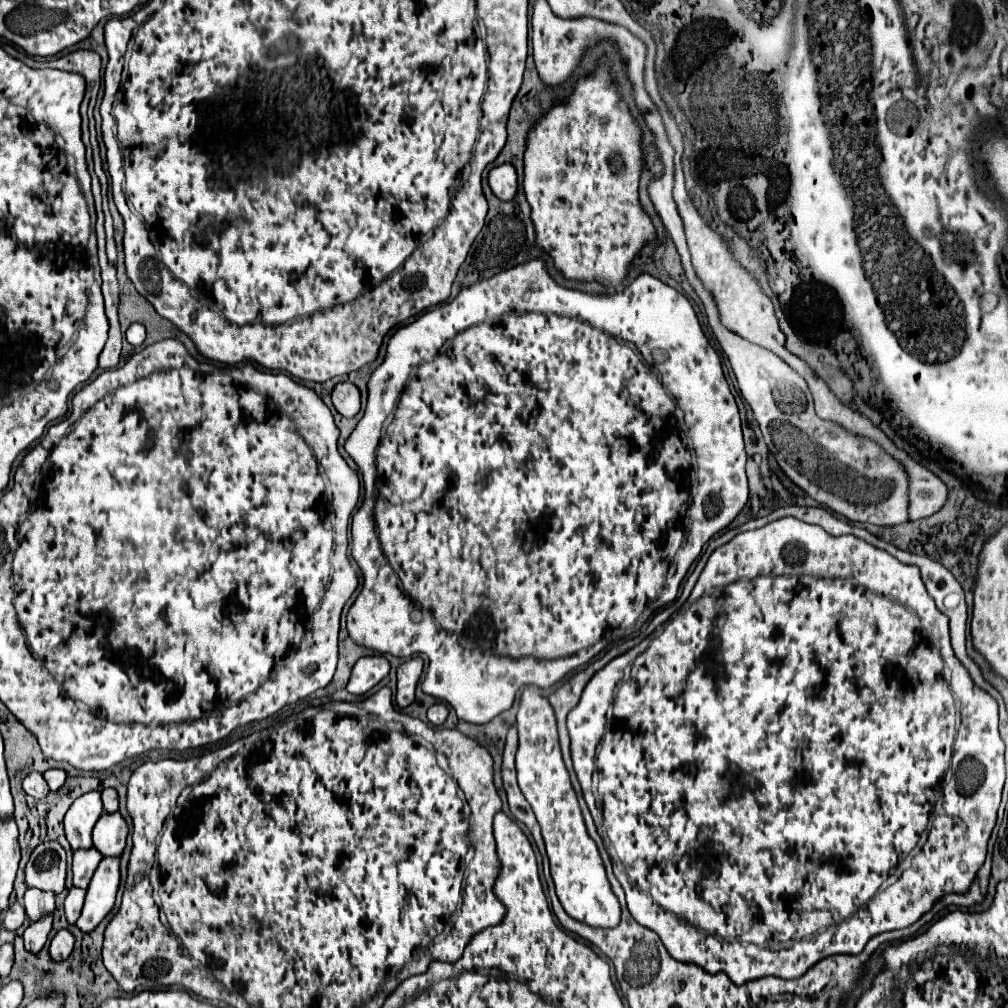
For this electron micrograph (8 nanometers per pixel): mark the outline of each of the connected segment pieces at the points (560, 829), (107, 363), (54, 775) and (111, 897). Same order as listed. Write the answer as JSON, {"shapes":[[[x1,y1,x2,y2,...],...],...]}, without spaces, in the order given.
{"shapes":[[[526,688,522,692,516,726,520,736,520,746,516,754,518,784,542,828,542,838,546,842,546,854,550,860,550,874,560,904,570,918,582,924,600,928,618,926,620,904,606,878,598,848,586,832,584,818,560,754,554,710,550,702,534,688]],[[118,304,114,312,106,314,110,320,110,332,108,332,108,342,100,354,100,368,110,370,118,366,120,360,120,348,122,348,122,332,120,332,120,322,118,322]],[[60,768,46,770,46,772,44,772,44,780,48,782,50,792,58,792,58,790,64,786,64,782,66,782,66,772,60,770]],[[102,858,90,880,82,916,76,922,76,926,82,932,92,932,114,908,118,886,120,886,120,858]]]}

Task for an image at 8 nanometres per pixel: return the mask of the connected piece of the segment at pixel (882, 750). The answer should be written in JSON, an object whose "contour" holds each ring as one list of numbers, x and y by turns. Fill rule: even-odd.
{"contour":[[780,518,758,530,738,534,728,544,716,548,684,606,646,640,642,640,640,646,616,656,600,672,596,672,586,684,580,704,576,704,568,714,574,770,584,790,584,800,594,818,596,830,612,858,614,874,626,892,632,918,656,932,672,958,696,964,708,974,724,972,734,984,748,984,766,976,800,978,808,972,808,968,828,956,856,956,864,950,872,936,906,928,930,912,942,896,966,894,984,864,986,844,996,824,996,812,1004,788,1004,742,1000,738,998,724,996,700,970,680,966,668,954,656,948,636,948,618,936,610,934,600,926,592,920,578,920,570,898,562,888,552,878,550,856,536,834,538,820,526,810,526,796,518],[610,706,612,722,606,724],[914,712,918,712,918,716,926,716,926,720,918,720,918,740,910,736,910,724,914,724,910,716,914,716],[602,736,604,744,596,754,596,746],[938,800,940,810,930,818],[928,820,928,840,912,858,910,868,902,872,896,884,888,886,890,900,874,900,882,882,914,850,928,826]]}

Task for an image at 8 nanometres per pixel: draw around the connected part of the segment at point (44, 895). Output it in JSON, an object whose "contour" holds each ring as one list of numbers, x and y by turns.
{"contour":[[28,888,24,894,24,908,32,922,40,920,44,914,54,912,54,892,42,892,36,888]]}

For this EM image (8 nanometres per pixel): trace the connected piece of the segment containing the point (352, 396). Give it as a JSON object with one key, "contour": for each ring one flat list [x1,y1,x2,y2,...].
{"contour":[[338,382,332,390,332,404,338,414,352,418,360,412,360,390,352,382]]}

